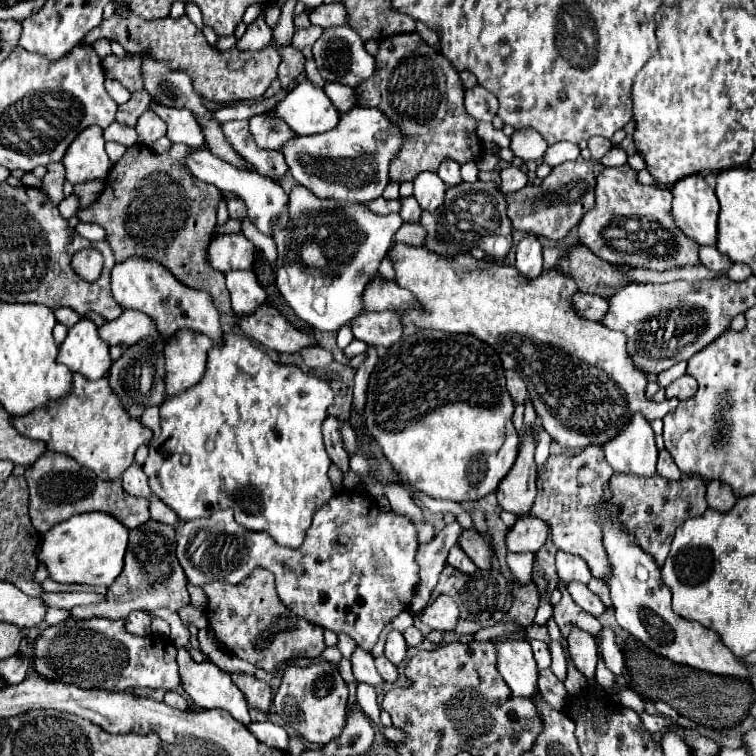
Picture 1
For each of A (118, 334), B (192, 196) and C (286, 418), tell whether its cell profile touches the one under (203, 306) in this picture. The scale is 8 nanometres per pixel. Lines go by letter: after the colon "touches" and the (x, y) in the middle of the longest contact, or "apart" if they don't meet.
A: touches (151, 318)
B: touches (175, 278)
C: touches (221, 343)

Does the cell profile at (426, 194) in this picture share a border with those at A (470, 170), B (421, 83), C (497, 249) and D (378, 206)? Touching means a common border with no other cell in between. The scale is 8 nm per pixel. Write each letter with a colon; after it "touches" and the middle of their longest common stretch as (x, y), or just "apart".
A: apart
B: touches (422, 172)
C: touches (439, 205)
D: apart

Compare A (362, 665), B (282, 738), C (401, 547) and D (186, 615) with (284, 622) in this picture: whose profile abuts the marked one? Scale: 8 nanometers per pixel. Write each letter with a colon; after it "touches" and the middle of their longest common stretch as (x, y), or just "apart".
A: apart
B: apart
C: touches (275, 592)
D: touches (207, 619)

